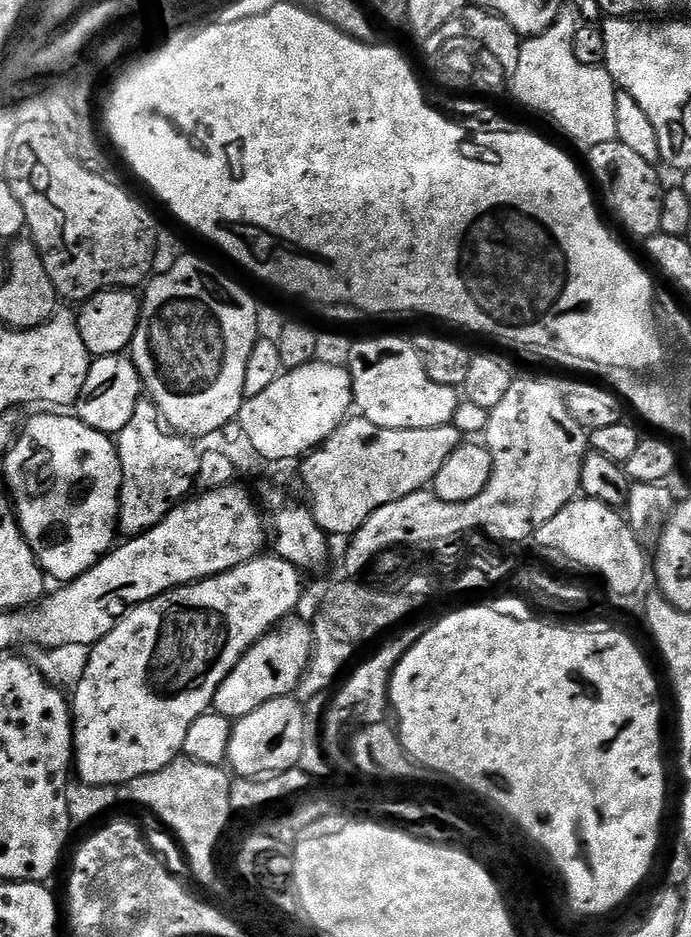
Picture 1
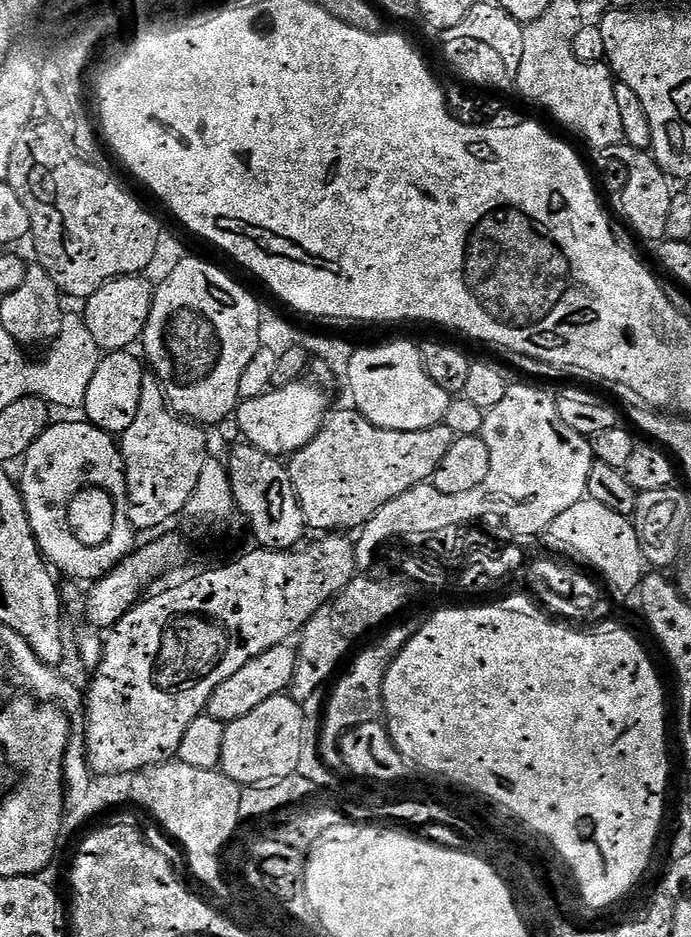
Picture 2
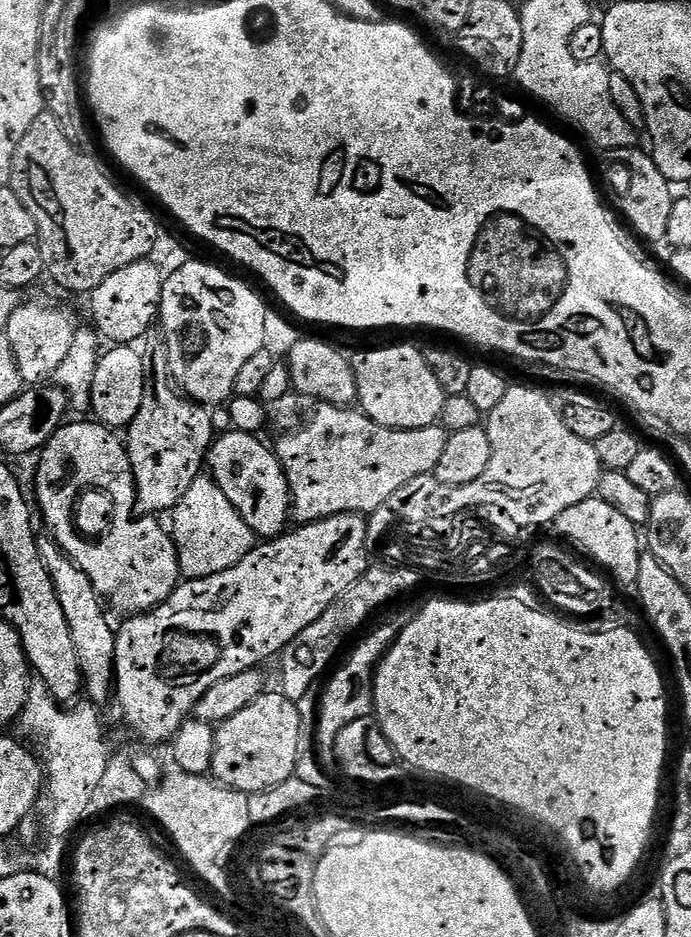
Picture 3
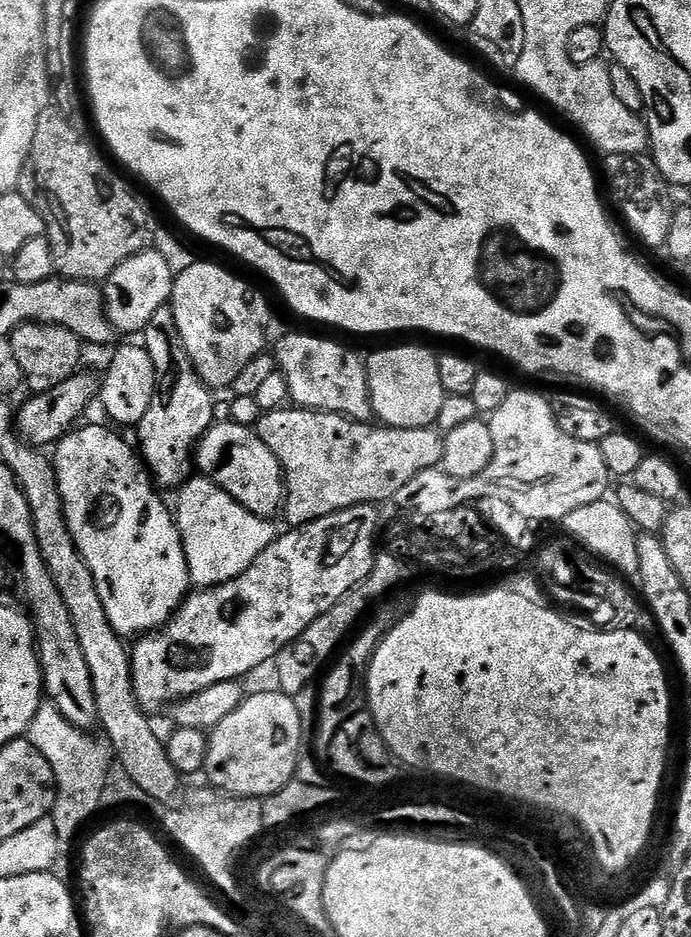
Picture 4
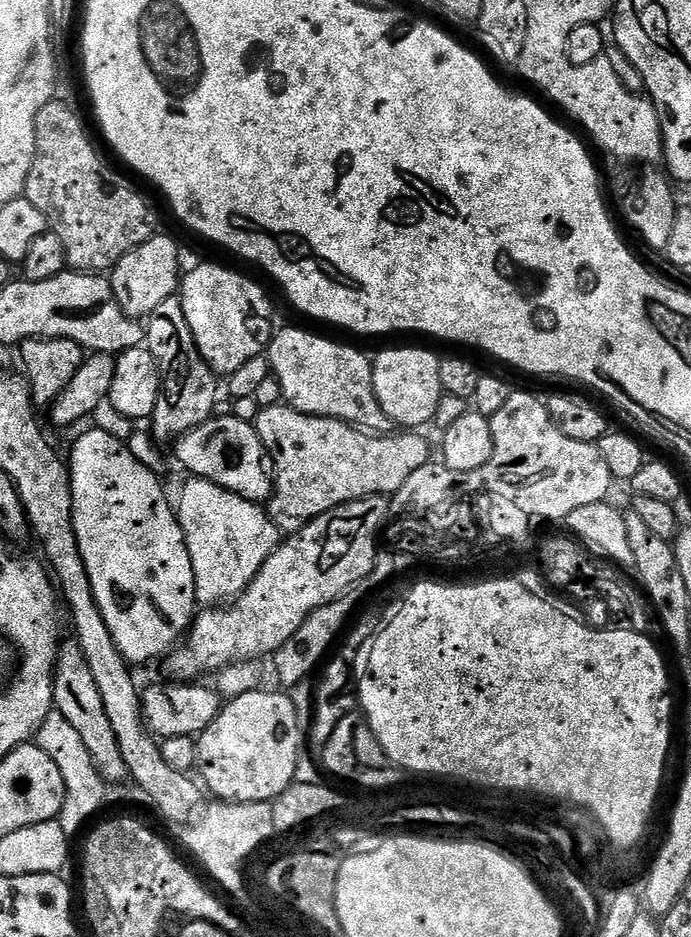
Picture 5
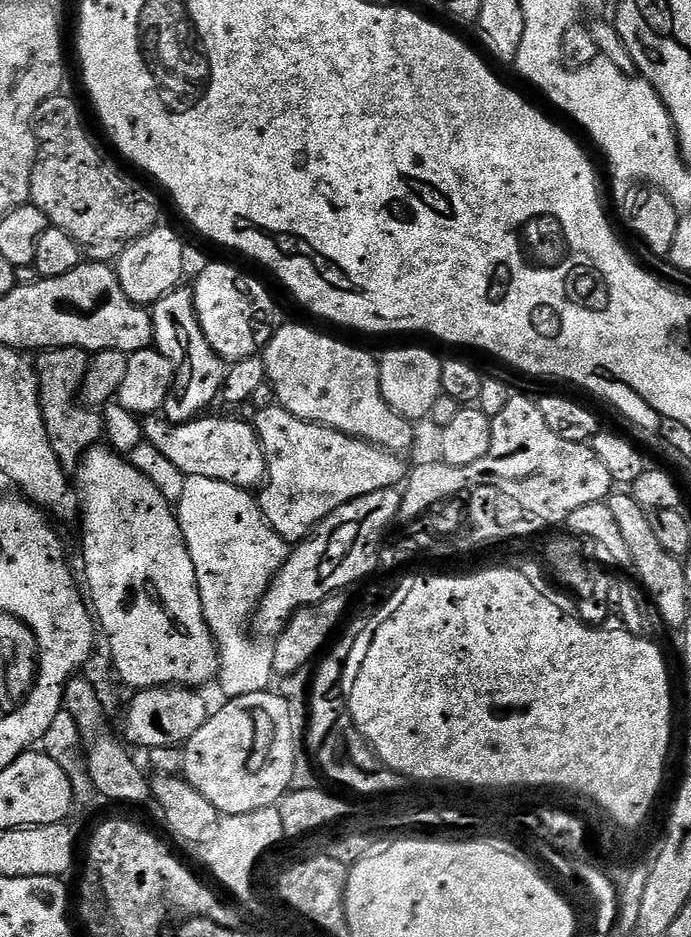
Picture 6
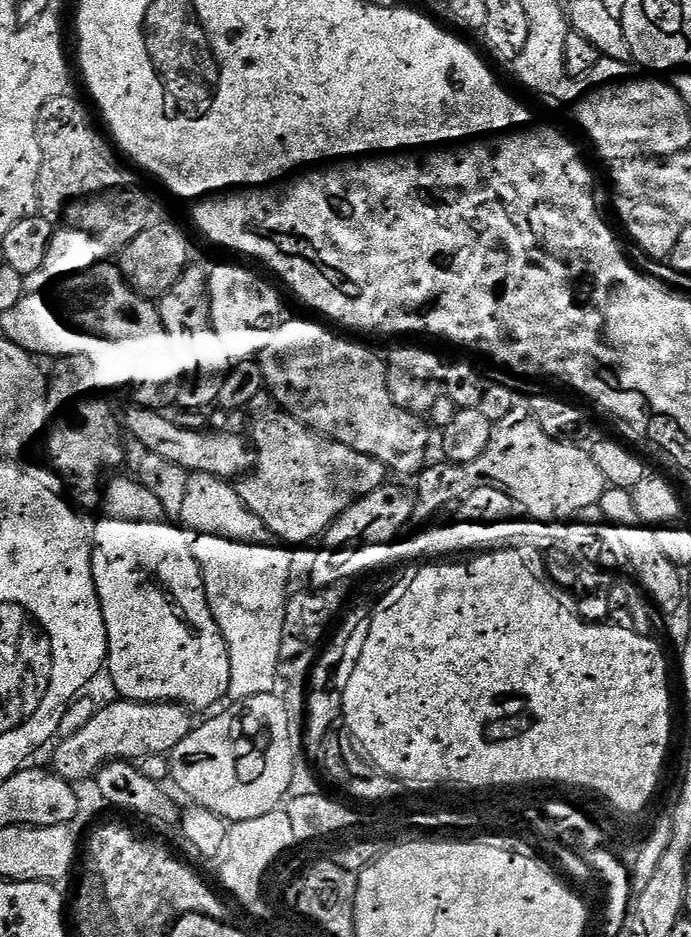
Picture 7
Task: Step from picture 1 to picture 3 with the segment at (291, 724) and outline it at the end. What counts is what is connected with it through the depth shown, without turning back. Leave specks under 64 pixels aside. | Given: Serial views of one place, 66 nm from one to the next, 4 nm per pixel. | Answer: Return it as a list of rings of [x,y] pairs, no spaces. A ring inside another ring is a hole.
[[[265,691],[246,710],[234,714],[216,728],[211,775],[239,792],[261,792],[296,775],[300,719],[293,701],[279,691]]]

